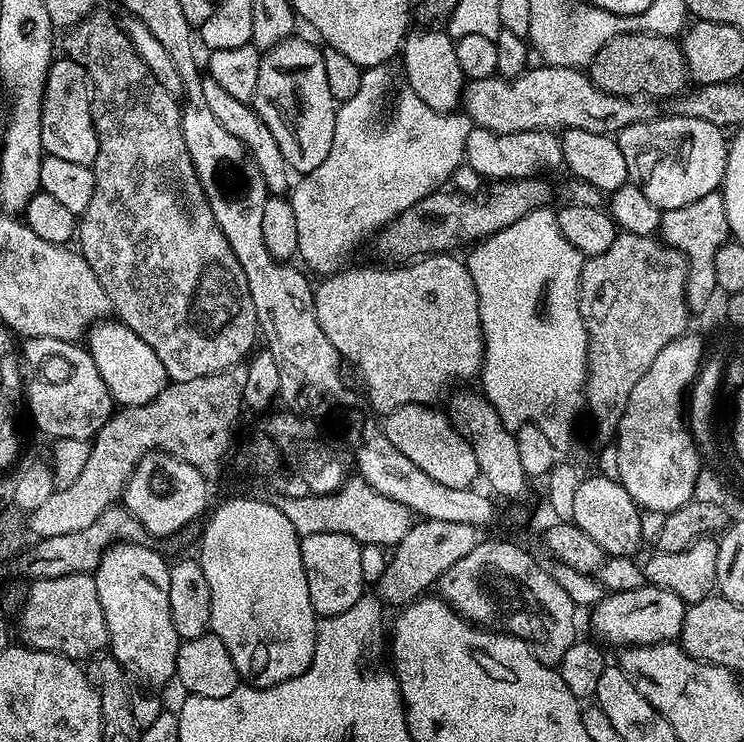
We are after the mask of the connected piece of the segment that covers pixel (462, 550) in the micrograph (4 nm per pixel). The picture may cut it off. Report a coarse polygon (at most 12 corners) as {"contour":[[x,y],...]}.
{"contour":[[419,519],[377,597],[403,607],[472,549],[463,524]]}

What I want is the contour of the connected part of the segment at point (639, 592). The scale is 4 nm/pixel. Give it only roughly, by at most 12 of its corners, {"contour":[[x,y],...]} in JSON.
{"contour":[[651,586],[605,595],[595,639],[675,641],[684,600]]}

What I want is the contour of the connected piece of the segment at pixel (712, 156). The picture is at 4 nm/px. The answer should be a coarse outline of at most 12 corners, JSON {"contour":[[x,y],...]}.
{"contour":[[674,116],[615,137],[661,210],[717,191],[725,129]]}

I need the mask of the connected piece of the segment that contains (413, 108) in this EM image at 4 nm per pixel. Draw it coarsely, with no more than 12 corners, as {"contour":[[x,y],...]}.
{"contour":[[404,90],[364,133],[337,107],[326,162],[290,196],[299,259],[336,260],[447,185],[467,115]]}

